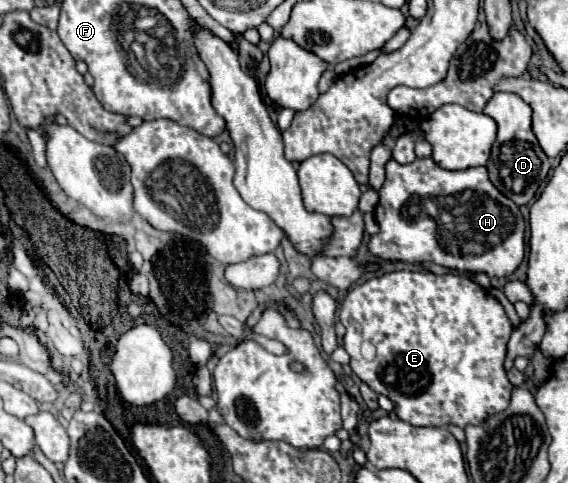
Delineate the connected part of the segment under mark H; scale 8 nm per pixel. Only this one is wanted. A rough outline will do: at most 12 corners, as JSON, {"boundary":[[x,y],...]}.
{"boundary":[[386,162],[370,250],[508,278],[520,208],[486,166]]}

